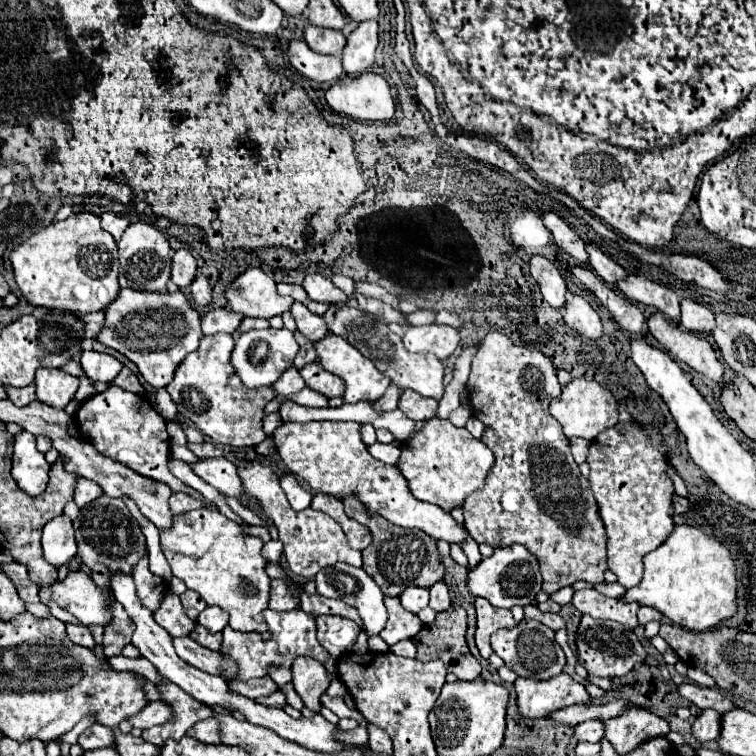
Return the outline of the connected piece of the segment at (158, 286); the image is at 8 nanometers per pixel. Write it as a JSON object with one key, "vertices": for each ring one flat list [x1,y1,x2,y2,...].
{"vertices":[[131,223,119,239,119,283,139,291,165,291,171,279,171,247,167,235,149,223]]}

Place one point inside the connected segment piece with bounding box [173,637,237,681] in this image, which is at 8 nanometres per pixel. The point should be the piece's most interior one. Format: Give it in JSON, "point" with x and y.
{"point":[213,662]}

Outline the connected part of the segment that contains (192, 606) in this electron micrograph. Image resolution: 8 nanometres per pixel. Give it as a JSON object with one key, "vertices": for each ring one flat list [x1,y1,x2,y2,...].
{"vertices":[[189,589,181,595,181,603,183,603,185,613,187,613,191,619,195,619,195,617,207,607,207,603,199,603,199,595,197,595,195,591,189,591]]}

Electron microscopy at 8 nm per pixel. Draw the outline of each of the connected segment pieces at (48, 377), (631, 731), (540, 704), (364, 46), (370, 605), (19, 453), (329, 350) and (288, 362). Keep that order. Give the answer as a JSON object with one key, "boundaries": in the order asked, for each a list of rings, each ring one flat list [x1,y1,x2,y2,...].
{"boundaries":[[[39,369,35,377,37,399,45,405,65,409,75,397,79,387,79,377,73,377,61,369]],[[629,709,625,715,607,719,603,723,605,735,619,755,627,755,627,751,633,751,633,747,653,737,667,737,669,733,667,721,645,709]],[[561,673,547,681,517,679,515,691,521,715,531,719,547,717,561,707,569,707,575,703,589,703,591,699,589,693,585,691,585,685,575,681,567,673]],[[361,21,357,29,347,35,347,45,343,51,343,67,347,75,361,75,375,63,377,49,377,21]],[[337,563,331,567,325,567,317,573,315,577,317,581,317,591,323,597,331,597,331,599,341,599,345,603,349,603,351,607,357,609,361,621,363,621,363,631,367,635,379,635,385,629,387,623,387,609,383,605,383,593,379,589,379,585,359,567,351,567,347,563]],[[27,431,15,435,13,479,29,497,37,497,45,491,49,483,49,467,45,455,35,447,35,435,29,435]],[[327,335,325,339,321,339,319,343,315,343,315,349,317,349,317,355,319,355,319,361,321,361,321,365,327,369,327,371,331,371,331,373,335,373,335,375,339,375,343,381,345,381,345,385,347,385,347,389,345,389,345,403,357,403,357,401,377,401,383,393,385,393,385,389,389,387,389,383,391,383,391,379,387,377,387,375,383,375,381,371,377,371,375,369,375,365,367,359,367,357,363,357,355,347,351,347,343,337,339,337,339,335]],[[269,327,269,329,253,329,253,331,237,335,231,359,241,381,249,389,257,389,263,385,273,385,281,377,281,373,293,365,293,357,297,351,299,351,299,345,289,329]]]}

